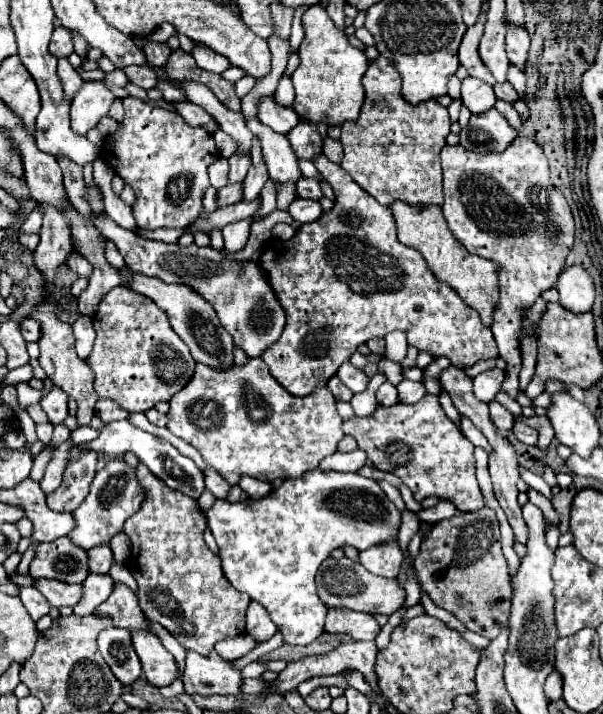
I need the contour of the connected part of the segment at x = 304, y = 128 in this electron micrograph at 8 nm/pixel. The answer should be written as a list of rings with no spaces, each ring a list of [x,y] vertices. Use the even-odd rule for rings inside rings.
[[[300,121],[294,129],[290,129],[286,133],[286,139],[290,141],[294,153],[302,159],[314,159],[322,151],[322,139],[318,131],[306,121]]]

